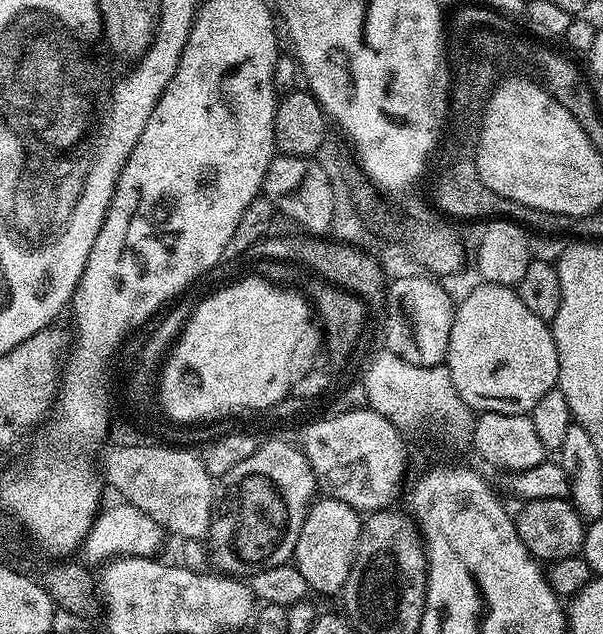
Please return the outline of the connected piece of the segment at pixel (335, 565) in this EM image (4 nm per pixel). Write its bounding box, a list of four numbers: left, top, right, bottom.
[292,495,362,594]

